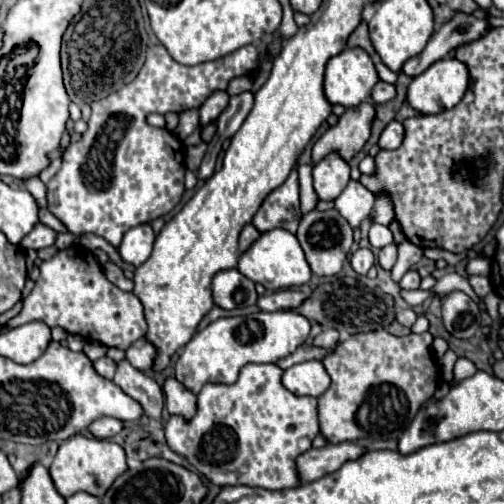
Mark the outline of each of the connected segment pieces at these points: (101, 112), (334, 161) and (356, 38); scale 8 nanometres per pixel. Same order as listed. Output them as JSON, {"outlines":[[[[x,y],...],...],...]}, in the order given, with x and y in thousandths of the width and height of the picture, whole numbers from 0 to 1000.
{"outlines":[[[[321,89],[298,93],[286,133],[278,137],[274,153],[246,169],[242,177],[218,185],[214,192],[183,204],[183,228],[175,236],[175,256],[163,268],[163,280],[139,284],[135,300],[123,315],[123,335],[99,355],[95,371],[95,419],[115,431],[139,462],[151,470],[163,470],[171,462],[206,470],[226,490],[238,486],[242,466],[270,446],[298,442],[313,431],[333,427],[361,395],[369,371],[365,371],[365,288],[361,280],[329,260],[310,256],[290,244],[294,224],[357,224],[381,212],[397,212],[413,188],[421,188],[433,177],[448,177],[452,161],[472,149],[496,149],[512,133],[512,101],[504,89],[488,89],[448,113],[437,113],[429,121],[397,125],[397,129],[361,129],[345,121],[333,101]]],[[[655,304],[623,327],[619,351],[635,395],[667,395],[694,359],[694,327],[671,304]]],[[[718,42],[718,46],[710,50],[710,58],[694,69],[694,77],[690,77],[690,93],[694,93],[694,97],[698,97],[698,93],[714,93],[714,97],[722,97],[734,113],[746,113],[746,101],[742,101],[742,93],[738,93],[738,85],[734,85],[730,54],[726,54],[722,42]]]]}

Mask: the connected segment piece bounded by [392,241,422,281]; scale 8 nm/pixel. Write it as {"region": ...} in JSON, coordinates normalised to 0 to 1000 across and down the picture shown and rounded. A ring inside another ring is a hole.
{"region":[[[802,478],[790,486],[790,518],[778,534],[778,554],[790,558],[817,526],[825,526],[837,510],[837,494],[829,486],[817,486],[813,478]]]}

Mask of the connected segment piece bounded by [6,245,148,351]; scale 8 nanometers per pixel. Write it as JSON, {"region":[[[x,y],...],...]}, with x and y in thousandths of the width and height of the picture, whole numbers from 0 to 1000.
{"region":[[[159,486],[143,494],[123,494],[103,514],[79,526],[71,569],[60,577],[56,589],[48,589],[44,617],[24,629],[12,649],[28,653],[60,637],[87,637],[95,649],[123,649],[131,661],[159,665],[171,677],[190,673],[202,685],[230,688],[238,696],[250,696],[294,657],[278,593],[262,577],[242,577],[222,565],[210,554],[190,510]]]}

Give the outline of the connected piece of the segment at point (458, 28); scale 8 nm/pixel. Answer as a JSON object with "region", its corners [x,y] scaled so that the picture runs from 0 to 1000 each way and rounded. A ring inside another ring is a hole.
{"region":[[[905,22],[897,30],[897,38],[877,46],[877,54],[857,65],[841,101],[833,109],[810,117],[798,129],[798,145],[806,145],[810,153],[833,149],[857,125],[865,125],[865,121],[881,117],[889,105],[897,105],[905,93],[929,89],[929,85],[960,73],[960,65],[968,65],[968,58],[972,58],[972,50],[964,38],[948,38],[937,26]]]}

